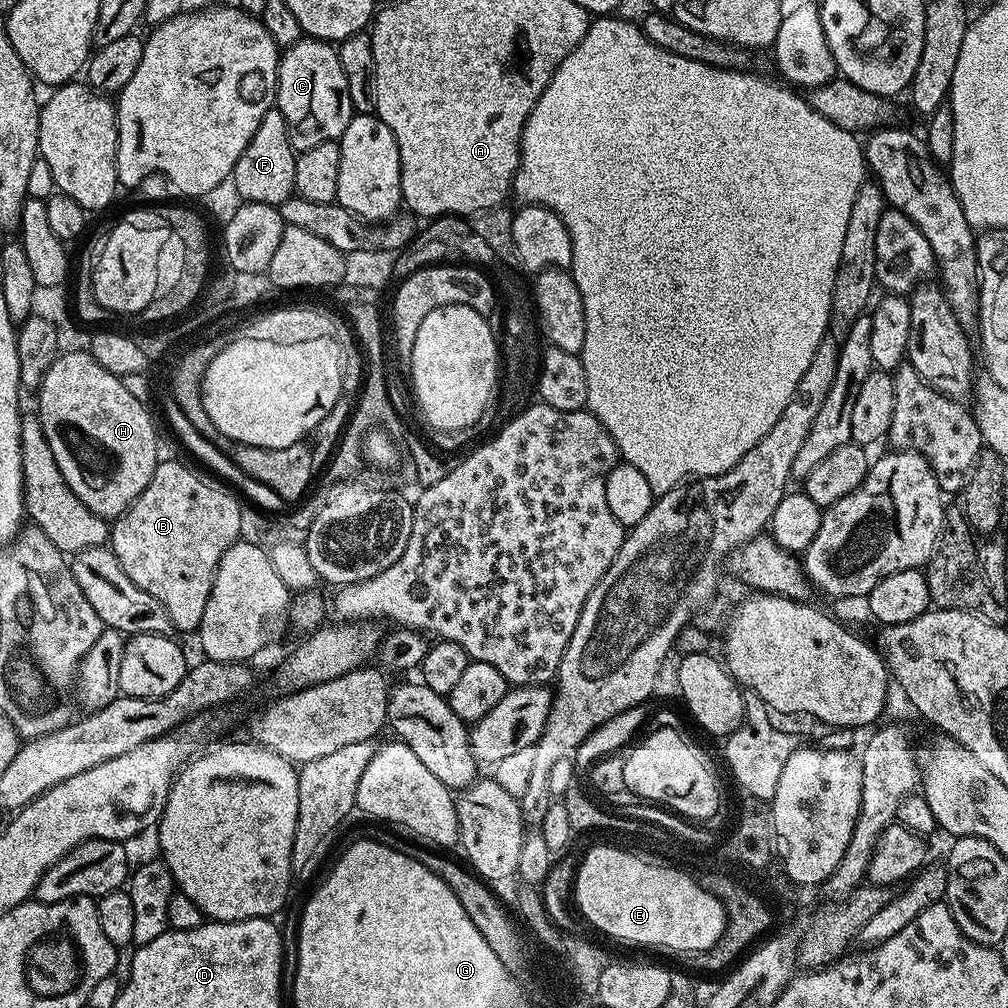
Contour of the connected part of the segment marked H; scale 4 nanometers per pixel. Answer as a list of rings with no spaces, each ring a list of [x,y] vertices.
[[[89,351],[60,352],[50,370],[46,370],[38,395],[40,425],[54,453],[54,462],[58,462],[58,470],[62,470],[62,478],[66,478],[66,486],[78,494],[86,510],[94,510],[103,520],[115,521],[135,502],[138,494],[146,490],[162,456],[156,449],[156,424],[144,409],[145,401],[134,398],[123,386],[121,377],[102,370]]]

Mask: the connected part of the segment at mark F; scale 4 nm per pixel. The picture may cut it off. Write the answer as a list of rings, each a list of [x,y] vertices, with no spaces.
[[[273,106],[266,114],[266,118],[258,122],[258,130],[254,130],[254,138],[250,138],[246,150],[242,150],[242,158],[238,158],[234,166],[230,184],[236,187],[241,201],[279,206],[295,193],[294,166],[297,155],[288,140],[286,118],[280,113],[279,108]]]

